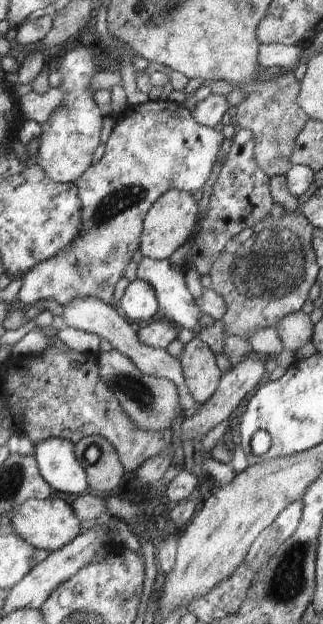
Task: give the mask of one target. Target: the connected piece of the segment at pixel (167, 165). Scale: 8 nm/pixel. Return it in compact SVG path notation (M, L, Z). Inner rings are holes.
M163 97L128 106L119 113L106 142L104 156L95 164L91 164L75 181L82 205L80 234L65 251L50 260L39 262L21 277L23 284L17 295L19 301L27 308L44 299L55 299L57 303L67 306L75 298L92 297L111 306L115 284L123 277L126 265L139 248L143 220L149 208L170 189L183 190L191 195L202 189L211 175L211 168L216 162L223 140L222 132L197 123L183 104Z

